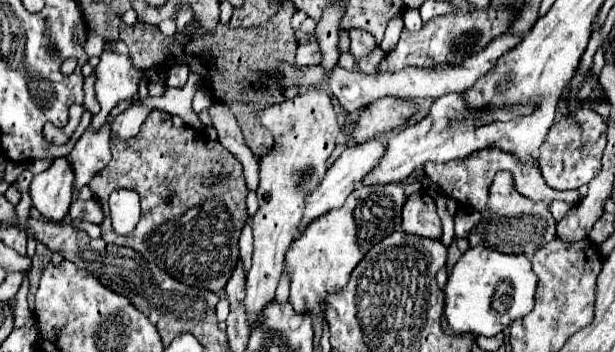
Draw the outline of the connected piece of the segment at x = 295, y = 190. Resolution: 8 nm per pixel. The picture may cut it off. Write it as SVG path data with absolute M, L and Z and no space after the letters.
M308 89L290 101L258 111L256 117L274 135L274 149L270 151L270 155L264 155L260 159L260 209L250 221L254 231L254 255L252 269L246 279L244 301L248 309L250 329L258 327L258 315L262 313L262 307L266 307L270 299L274 299L284 255L296 237L294 231L298 231L298 219L302 219L304 197L322 181L322 175L326 173L326 159L330 157L340 135L332 99L324 89Z

